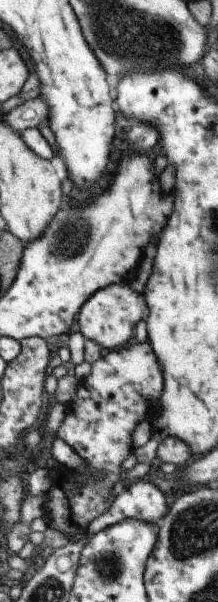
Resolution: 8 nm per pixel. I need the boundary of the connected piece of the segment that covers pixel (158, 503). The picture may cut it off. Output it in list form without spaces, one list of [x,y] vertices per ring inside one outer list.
[[[131,480],[128,484],[128,487],[125,487],[120,495],[114,496],[106,512],[103,512],[90,521],[84,532],[85,535],[94,535],[94,533],[98,533],[106,527],[114,525],[114,523],[123,518],[133,518],[134,520],[155,523],[156,520],[162,518],[167,513],[164,495],[148,480]]]

